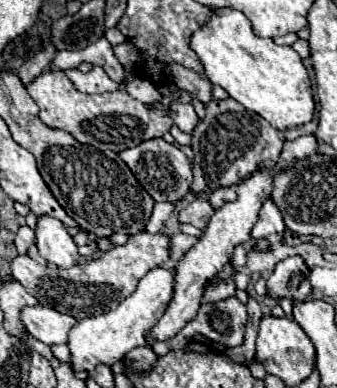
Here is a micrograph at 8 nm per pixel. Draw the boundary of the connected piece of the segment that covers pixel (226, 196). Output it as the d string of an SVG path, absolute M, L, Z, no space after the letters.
M231 186L231 188L219 188L219 190L215 190L215 192L209 196L209 204L211 204L215 210L221 208L221 204L227 204L229 200L237 200L235 186Z

